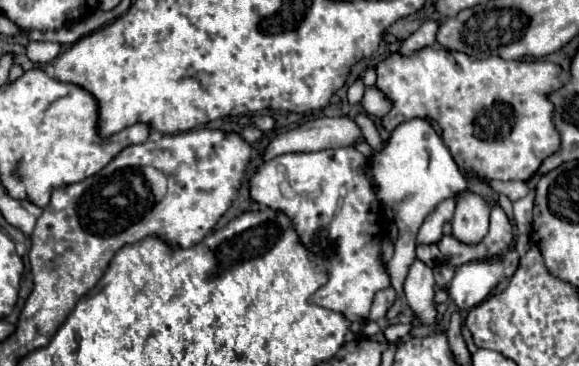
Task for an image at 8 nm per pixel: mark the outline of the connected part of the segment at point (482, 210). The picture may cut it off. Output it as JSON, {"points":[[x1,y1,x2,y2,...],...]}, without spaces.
{"points":[[462,190,456,194,456,212,452,218,454,236,464,244,478,244,488,234,488,202,472,192]]}

